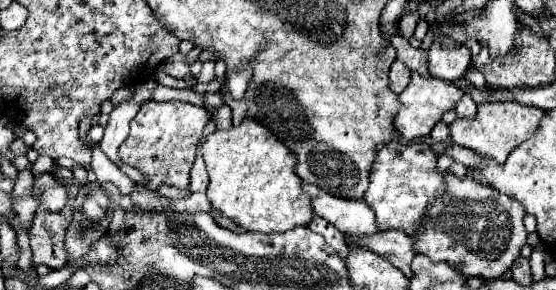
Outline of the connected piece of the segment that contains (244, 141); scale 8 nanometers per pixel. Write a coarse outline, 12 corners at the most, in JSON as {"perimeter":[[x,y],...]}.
{"perimeter":[[245,119],[205,137],[211,205],[243,229],[311,221],[297,157]]}

